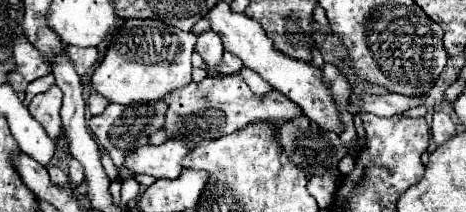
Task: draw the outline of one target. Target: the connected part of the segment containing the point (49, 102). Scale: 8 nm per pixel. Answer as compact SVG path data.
M52 86L50 90L34 96L32 102L28 104L30 114L42 124L42 128L52 140L56 140L62 130L60 108L62 108L62 90L58 86Z

